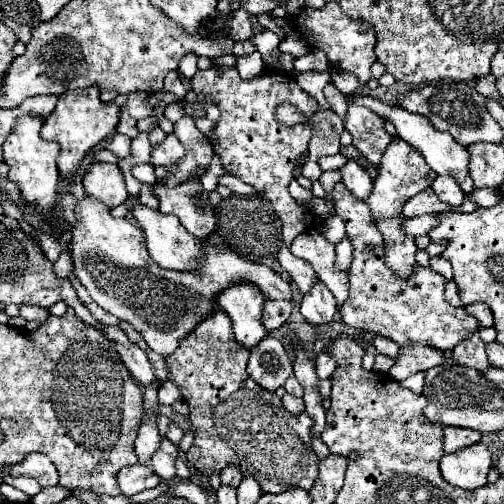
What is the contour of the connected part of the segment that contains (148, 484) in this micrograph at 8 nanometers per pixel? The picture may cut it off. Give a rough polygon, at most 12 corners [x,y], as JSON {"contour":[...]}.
{"contour":[[144,464],[118,472],[120,492],[134,496],[162,482]]}

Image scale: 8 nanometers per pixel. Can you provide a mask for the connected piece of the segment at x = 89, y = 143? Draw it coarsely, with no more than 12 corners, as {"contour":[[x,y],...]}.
{"contour":[[98,88],[64,92],[40,136],[60,144],[64,178],[116,130]]}

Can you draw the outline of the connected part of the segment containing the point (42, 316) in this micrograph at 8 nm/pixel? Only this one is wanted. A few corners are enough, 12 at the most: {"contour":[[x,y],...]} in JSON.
{"contour":[[20,306],[24,320],[46,324],[50,312],[40,306]]}

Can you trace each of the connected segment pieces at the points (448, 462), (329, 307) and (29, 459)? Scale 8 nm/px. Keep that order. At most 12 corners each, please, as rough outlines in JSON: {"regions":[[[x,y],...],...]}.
{"regions":[[[484,444],[444,454],[446,482],[476,490],[488,480],[492,454]],[[324,282],[304,294],[300,310],[314,326],[336,314],[336,298]],[[32,452],[10,468],[10,476],[34,478],[42,488],[56,486],[50,458]]]}

